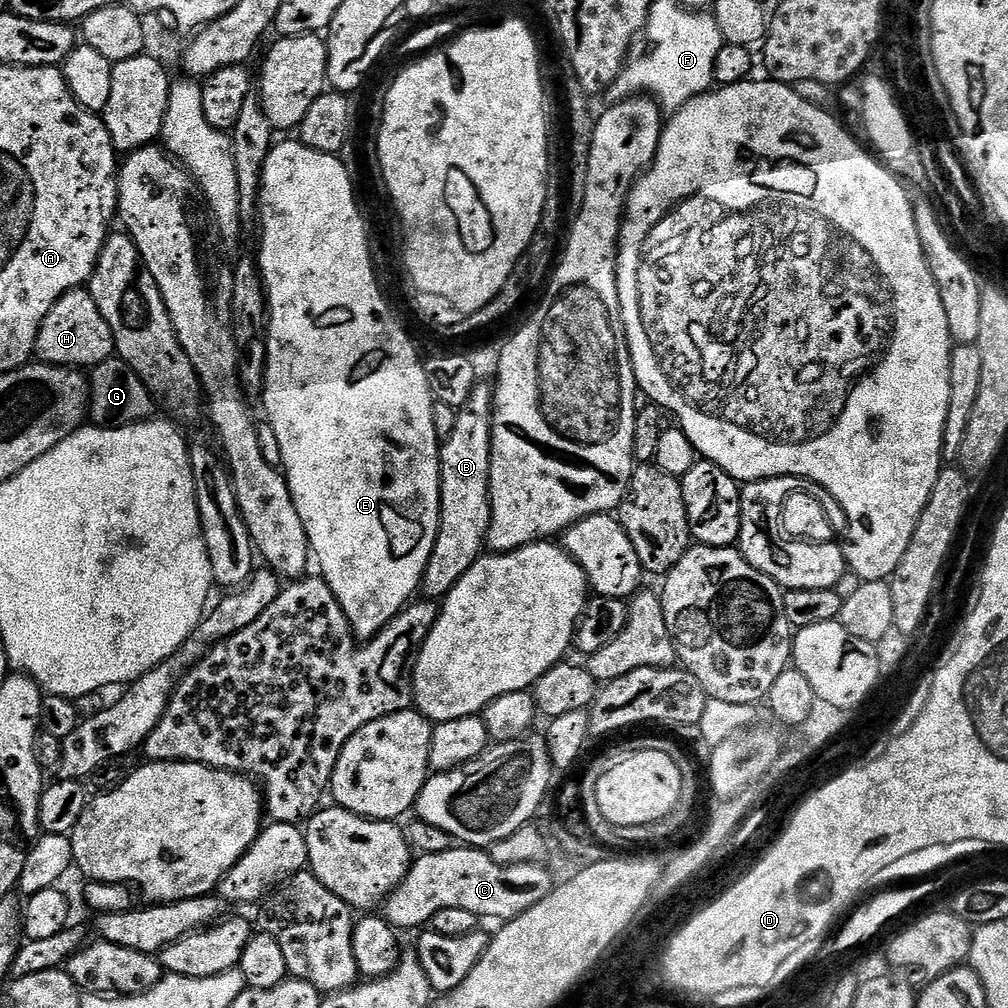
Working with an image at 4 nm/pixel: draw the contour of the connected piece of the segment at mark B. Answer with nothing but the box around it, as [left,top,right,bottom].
[422,383,494,598]

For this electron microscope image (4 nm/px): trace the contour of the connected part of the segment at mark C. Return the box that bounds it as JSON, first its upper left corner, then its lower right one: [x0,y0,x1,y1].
[382,846,554,930]

